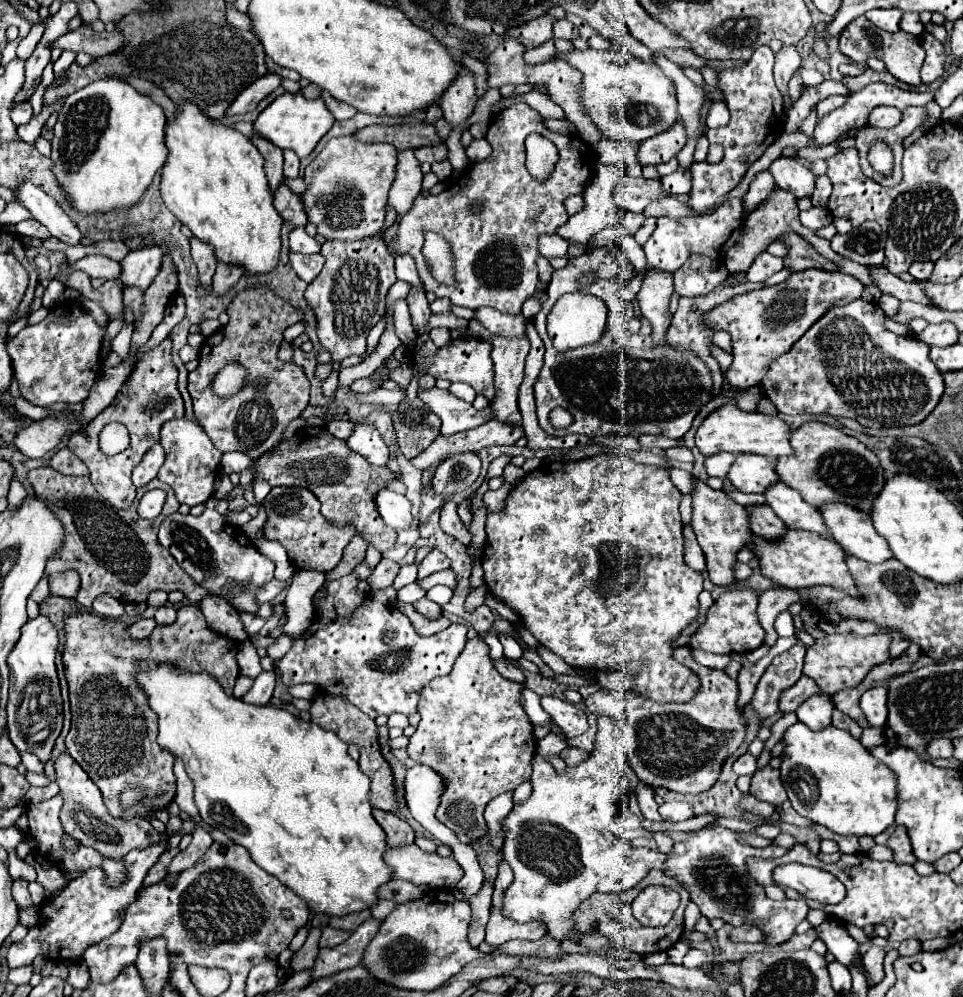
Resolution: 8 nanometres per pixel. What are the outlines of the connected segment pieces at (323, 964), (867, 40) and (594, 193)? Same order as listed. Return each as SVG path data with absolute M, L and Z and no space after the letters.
M369 919L369 921L361 923L355 929L355 933L347 941L343 941L341 945L331 947L331 949L321 949L315 959L313 971L311 971L311 981L327 977L327 975L335 975L343 969L351 969L351 967L359 965L367 943L379 931L379 925L381 925L381 921Z
M857 17L841 33L839 49L841 49L843 55L853 59L855 63L867 61L869 57L877 57L885 63L885 67L889 69L889 73L897 81L903 81L903 83L913 85L913 87L921 85L919 71L921 71L921 65L923 65L923 59L925 59L925 51L923 51L923 45L921 45L919 37L915 37L915 35L909 35L905 31L897 31L897 35L893 35L893 33L887 33L887 31L875 27L865 17Z
M617 163L617 165L597 165L595 169L595 175L591 177L591 181L587 183L585 187L585 207L583 211L579 211L577 215L569 217L569 221L559 227L557 235L561 235L563 239L573 239L573 241L579 241L583 245L587 245L591 241L591 237L601 231L603 227L607 225L621 225L619 217L617 217L617 205L613 201L613 187L621 181L621 177L625 175L625 163Z

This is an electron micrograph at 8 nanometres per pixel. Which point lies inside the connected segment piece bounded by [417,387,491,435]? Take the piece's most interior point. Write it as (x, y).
(457, 416)

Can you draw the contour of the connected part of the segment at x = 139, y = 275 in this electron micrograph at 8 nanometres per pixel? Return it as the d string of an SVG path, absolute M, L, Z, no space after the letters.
M157 245L141 249L141 251L129 251L127 257L121 261L123 285L139 287L141 291L145 291L159 271L161 257L163 257L163 249Z

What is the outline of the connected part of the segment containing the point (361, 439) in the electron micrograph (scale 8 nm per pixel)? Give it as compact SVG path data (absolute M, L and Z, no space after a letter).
M355 425L353 435L349 437L347 445L359 453L361 457L365 457L371 465L383 467L389 459L389 449L385 445L385 441L381 439L379 431L371 425Z

